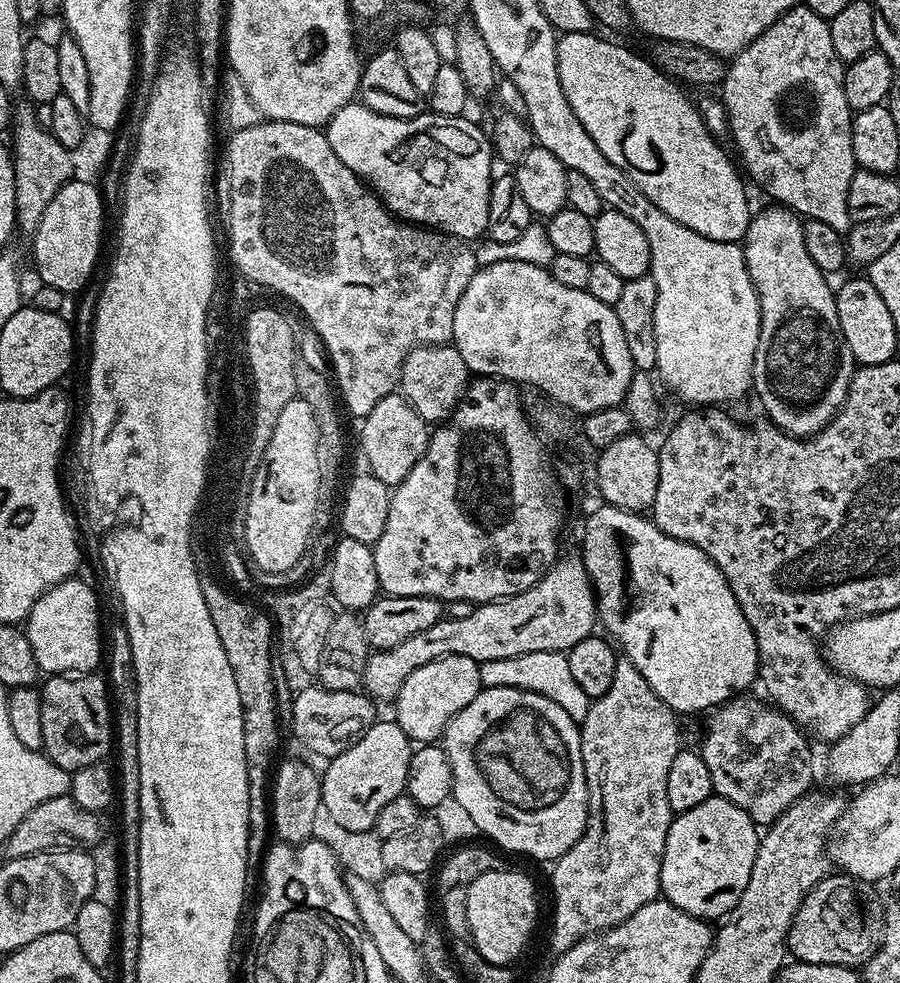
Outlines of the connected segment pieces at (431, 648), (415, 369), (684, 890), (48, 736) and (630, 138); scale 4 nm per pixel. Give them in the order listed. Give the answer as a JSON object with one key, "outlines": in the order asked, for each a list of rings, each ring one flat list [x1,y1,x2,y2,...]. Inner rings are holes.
{"outlines":[[[579,555,557,559,556,563,545,572,544,576,534,586,522,590,518,594,508,597,507,600,491,600,488,604,478,604,474,614,466,618,441,618,434,622,434,626,414,634,414,638,406,638,406,642,398,642,393,648,382,648,373,651,369,655,364,667,364,679,362,688,373,701,395,701,400,693,402,682,418,666,426,666,426,662,437,660,443,656,465,656,474,658,477,664,482,662,494,662,494,658,514,658,518,654,534,654,538,650,550,650,551,652,567,653,582,638,593,635,597,627,596,594,592,590,592,579,588,577,588,571,584,568,583,559]],[[425,346,416,348,404,359,400,375,399,391,414,406,423,420,436,426,448,419,468,390,470,373,466,362,462,362,462,354,458,354,455,346]],[[713,794,702,806,679,813,666,834,660,891,663,899,699,920,719,921,742,898,760,845,758,826,734,802]],[[52,674,47,677,44,688,39,689,42,702,43,753,53,760,65,773,71,774,82,766,99,764,104,755,114,748,114,708,110,703,110,688,105,677,100,674]],[[565,32,556,41,558,78,562,82,566,102,570,102,574,114,578,114,578,122,582,122,582,126,586,126,586,134,590,134,590,138,594,138,594,146,598,146,598,150,602,150,602,154,606,154,606,158,610,158,610,162,614,162,614,166,622,169,631,178,632,183,639,186,642,194,646,194,646,198,650,198,650,202,654,202,654,206,658,206,658,210,670,214,670,218,674,218,674,222,682,222,682,226,690,226,690,230,694,230,706,238,714,238,718,242,735,244,743,241,754,212,753,209,748,209,748,196,744,193,744,184,740,181,735,166,728,161,727,154,720,149,721,141,717,137,711,136,706,130,699,107,695,103,691,104,687,94,684,93,687,91,671,76,661,72,651,59,645,58,643,60,638,53,631,52,630,49,623,48,620,44,611,44,610,41,603,40,602,37,596,35,592,32,583,32,582,34]]]}

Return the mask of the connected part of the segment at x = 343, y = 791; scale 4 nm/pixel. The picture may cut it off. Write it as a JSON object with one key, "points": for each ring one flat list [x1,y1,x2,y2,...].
{"points":[[377,719,349,748,342,754,331,757,327,761,328,769,323,769,320,782,320,802,325,803,335,822,350,831,371,832,376,827,378,814,382,814,382,806,393,798,405,795,408,786,410,758,414,751,413,741,396,725,395,719]]}

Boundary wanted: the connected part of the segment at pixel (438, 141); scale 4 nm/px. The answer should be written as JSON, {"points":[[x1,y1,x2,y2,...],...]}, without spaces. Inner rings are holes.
{"points":[[353,102,342,106,342,110,328,121,326,135,334,154,338,154,338,158,342,158,342,162,346,162,346,166,350,166,350,170,384,201,393,216,473,242,488,231,488,195,494,179,494,153,489,133,468,119,467,115,421,114,413,120,399,120]]}

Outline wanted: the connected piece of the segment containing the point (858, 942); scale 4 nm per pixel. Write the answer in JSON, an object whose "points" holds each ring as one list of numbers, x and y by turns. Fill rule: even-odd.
{"points":[[829,874,806,894,788,931,788,952,801,964,846,964,863,966,878,950,884,929,884,902,871,883,855,880,847,874]]}

